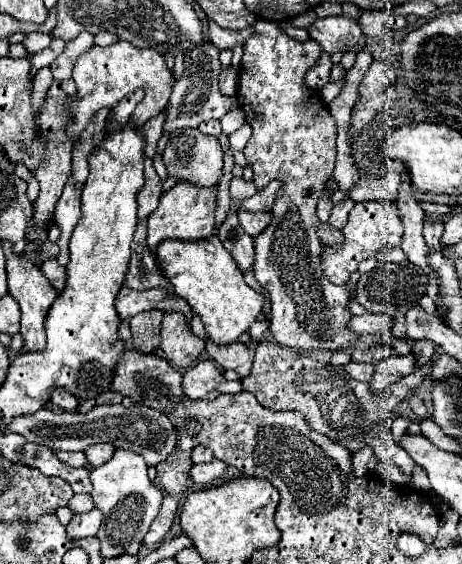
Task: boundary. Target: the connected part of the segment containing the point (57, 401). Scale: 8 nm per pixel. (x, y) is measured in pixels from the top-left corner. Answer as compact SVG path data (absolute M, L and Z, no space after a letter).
M63 387L51 389L51 403L65 409L65 411L75 411L77 405L79 405L79 401L69 391L65 391Z

